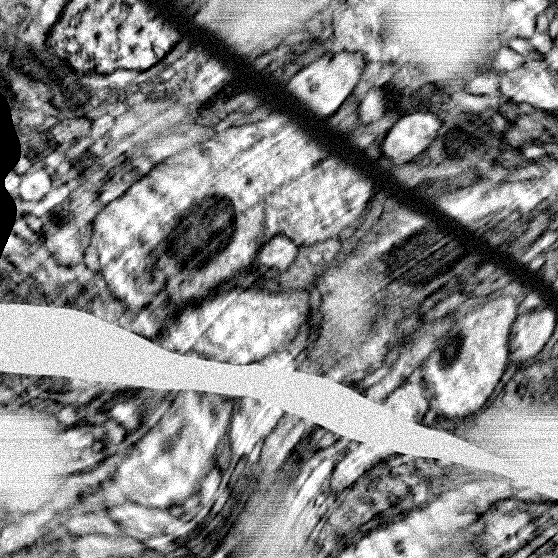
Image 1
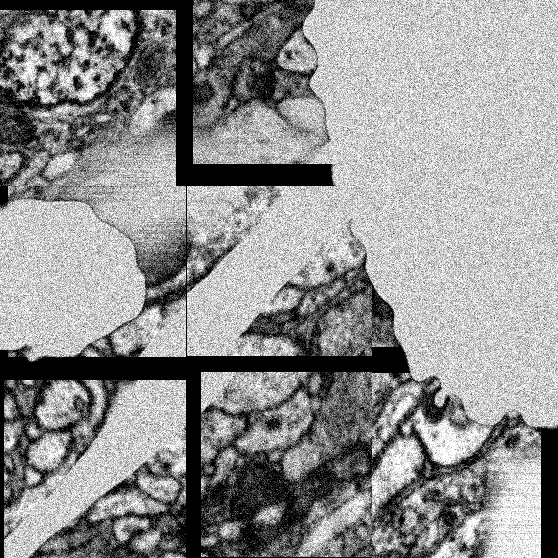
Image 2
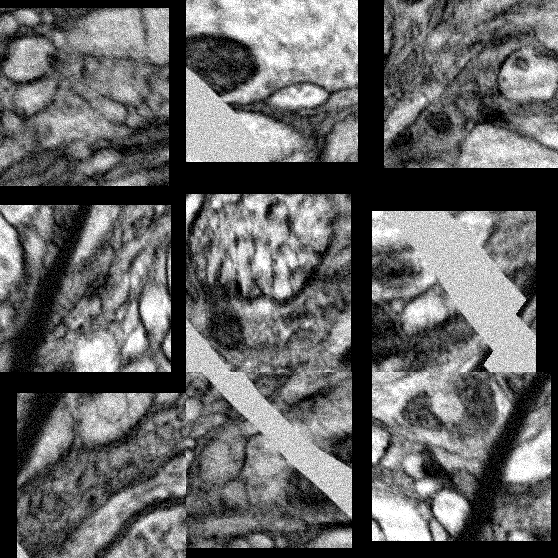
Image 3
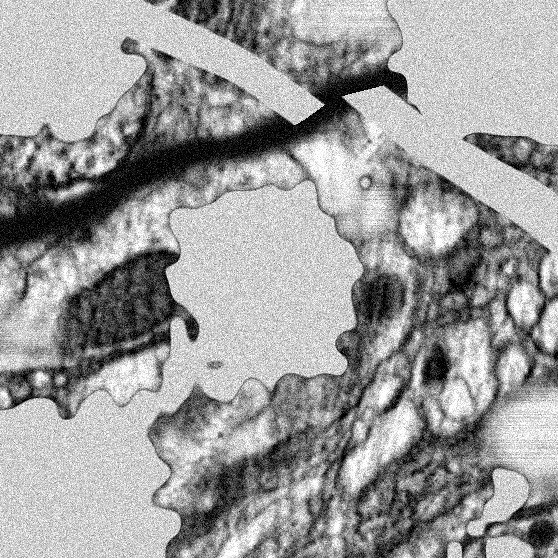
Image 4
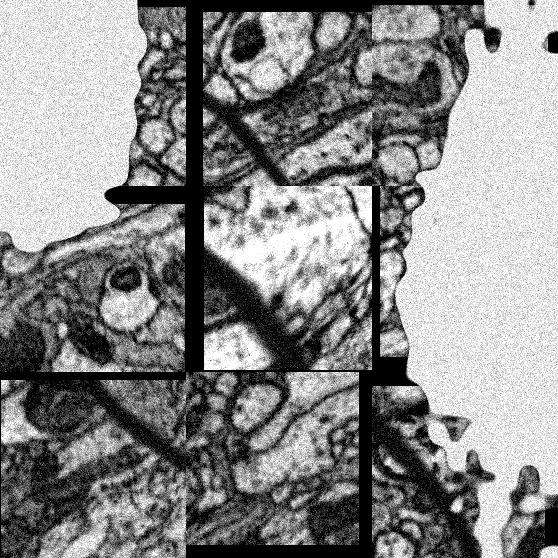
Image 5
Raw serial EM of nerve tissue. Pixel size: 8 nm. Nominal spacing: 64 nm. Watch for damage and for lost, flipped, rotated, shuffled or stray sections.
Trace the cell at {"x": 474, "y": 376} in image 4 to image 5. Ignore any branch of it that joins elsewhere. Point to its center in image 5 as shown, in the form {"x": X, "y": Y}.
{"x": 278, "y": 25}

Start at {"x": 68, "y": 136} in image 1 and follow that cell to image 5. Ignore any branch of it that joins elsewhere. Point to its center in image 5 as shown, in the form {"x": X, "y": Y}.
{"x": 392, "y": 548}

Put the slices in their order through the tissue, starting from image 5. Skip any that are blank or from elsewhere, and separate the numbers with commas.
5, 4, 3, 2, 1

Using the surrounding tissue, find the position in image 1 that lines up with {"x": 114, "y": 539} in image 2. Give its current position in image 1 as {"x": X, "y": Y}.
{"x": 74, "y": 557}

